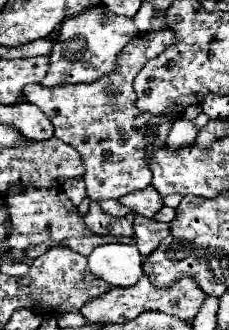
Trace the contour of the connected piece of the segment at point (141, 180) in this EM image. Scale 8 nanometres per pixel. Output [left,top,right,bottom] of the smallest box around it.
[23,29,175,201]

